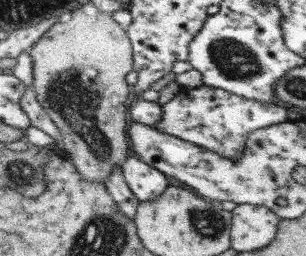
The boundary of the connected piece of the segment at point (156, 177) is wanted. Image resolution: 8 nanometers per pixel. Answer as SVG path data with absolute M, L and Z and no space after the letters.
M135 154L123 165L124 177L140 202L153 202L169 186L169 177Z

